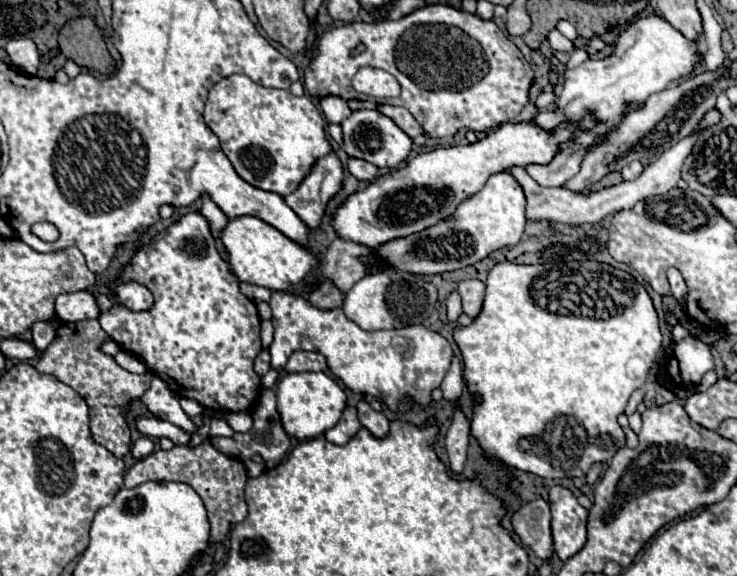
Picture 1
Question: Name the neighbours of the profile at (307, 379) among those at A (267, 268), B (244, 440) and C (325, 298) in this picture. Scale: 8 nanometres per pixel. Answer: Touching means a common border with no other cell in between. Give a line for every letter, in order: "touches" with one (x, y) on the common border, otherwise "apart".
A: apart
B: touches (280, 414)
C: apart

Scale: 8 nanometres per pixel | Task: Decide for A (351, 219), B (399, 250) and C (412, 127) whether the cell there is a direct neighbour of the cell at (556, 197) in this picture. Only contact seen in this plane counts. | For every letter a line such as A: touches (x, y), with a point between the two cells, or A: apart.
A: touches (515, 166)
B: touches (522, 192)
C: apart

